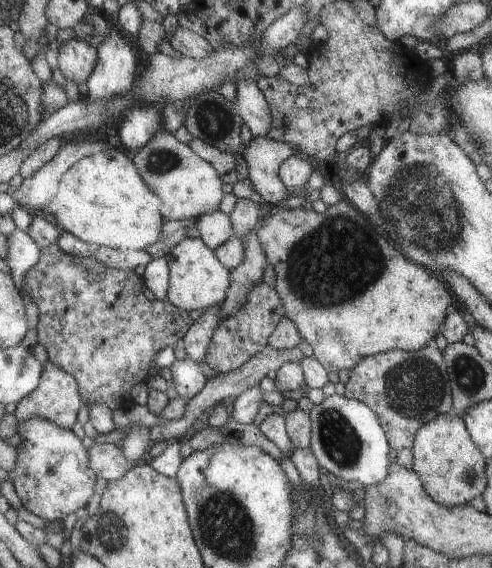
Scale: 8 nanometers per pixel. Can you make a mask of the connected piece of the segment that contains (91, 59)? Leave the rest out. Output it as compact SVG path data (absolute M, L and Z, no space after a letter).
M77 37L60 45L58 65L62 75L76 85L87 83L97 67L97 48Z

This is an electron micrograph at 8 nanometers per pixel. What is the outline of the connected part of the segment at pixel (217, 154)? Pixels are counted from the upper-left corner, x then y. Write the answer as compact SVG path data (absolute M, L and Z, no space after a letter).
M184 124L173 136L176 136L177 140L188 144L204 161L208 161L226 183L235 184L240 179L240 175L236 171L236 164L234 163L237 160L236 155L220 151L218 148L206 144L201 139L195 138L185 128Z

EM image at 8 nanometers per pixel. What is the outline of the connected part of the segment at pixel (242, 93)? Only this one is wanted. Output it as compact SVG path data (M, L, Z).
M238 79L235 82L238 93L235 99L242 121L253 137L267 137L272 127L271 111L256 82Z

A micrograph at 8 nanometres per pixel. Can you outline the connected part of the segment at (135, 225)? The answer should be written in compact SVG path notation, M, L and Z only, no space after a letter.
M108 148L78 160L66 172L57 195L43 210L56 218L61 231L68 232L83 242L120 251L140 251L157 243L165 231L166 220L161 208L161 198L146 185L133 160L120 150Z

